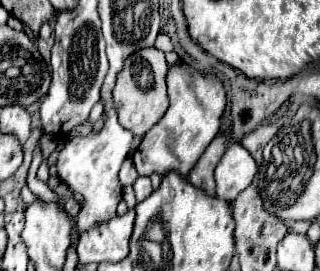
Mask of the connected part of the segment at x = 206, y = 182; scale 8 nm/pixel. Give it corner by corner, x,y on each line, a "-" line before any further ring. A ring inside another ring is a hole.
220,135
220,137
214,137
212,143
206,147
206,151
202,153
200,161
196,163
196,167
190,171
188,175
188,181
194,185
194,187
200,187
202,191
206,191
208,195
214,195
214,169
220,161
220,157
224,155
226,151
226,145
228,145
228,139
226,135

